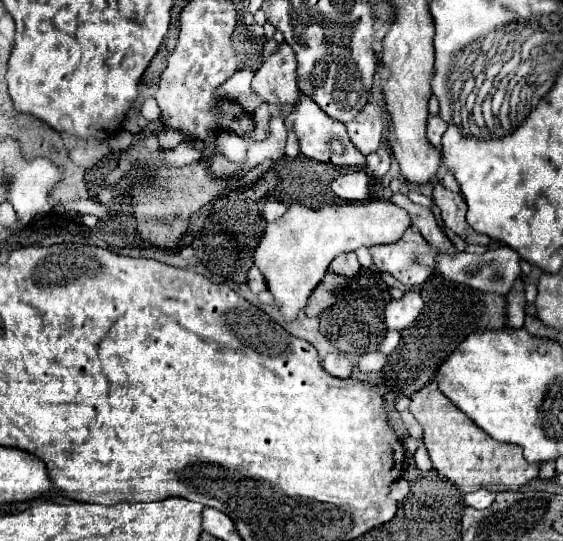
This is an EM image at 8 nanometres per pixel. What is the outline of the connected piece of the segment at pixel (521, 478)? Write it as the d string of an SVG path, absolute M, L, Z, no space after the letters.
M436 382L426 384L420 394L412 398L410 412L424 428L424 446L430 454L432 468L454 482L462 492L472 492L480 488L488 488L490 492L518 490L520 486L538 478L540 466L526 462L520 446L500 444L484 430L480 430L438 390Z

